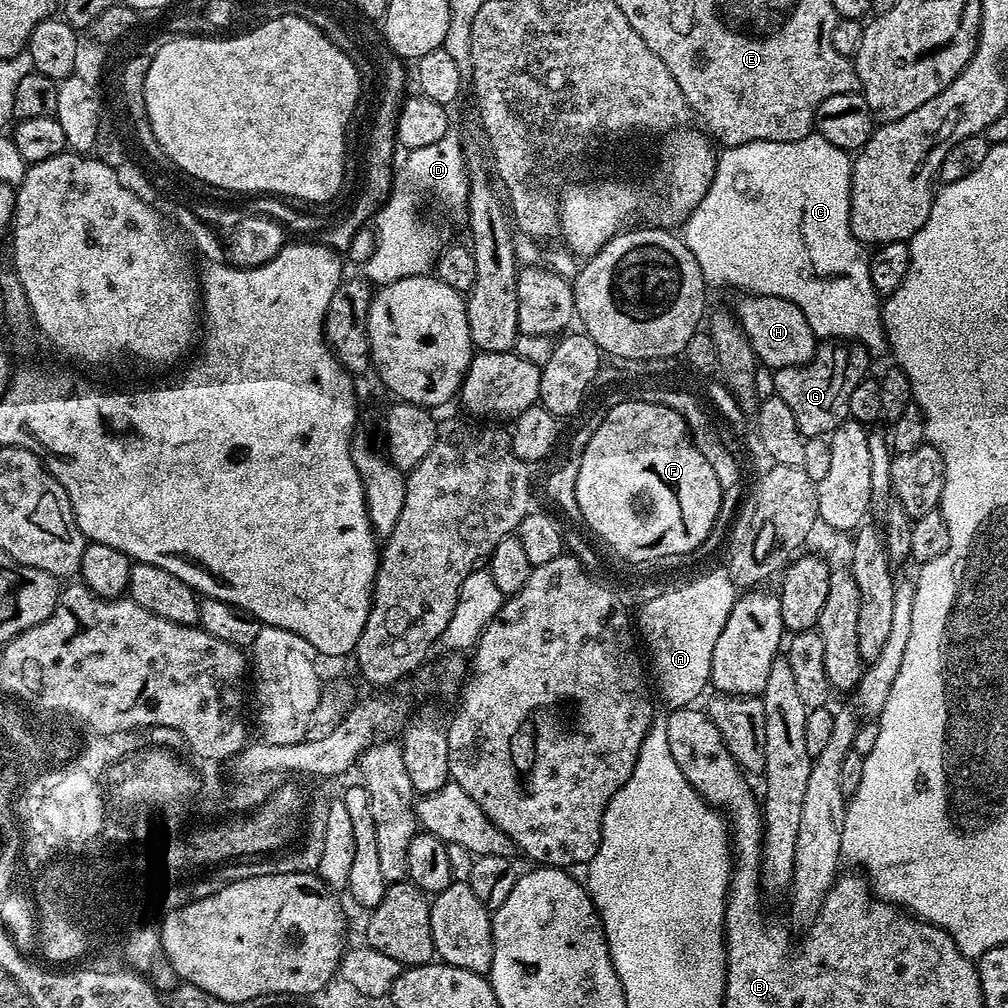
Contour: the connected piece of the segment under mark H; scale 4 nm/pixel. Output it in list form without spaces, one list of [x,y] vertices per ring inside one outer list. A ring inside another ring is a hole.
[[[741,295],[741,300],[734,307],[735,317],[740,322],[740,329],[748,336],[750,346],[754,350],[757,361],[761,365],[778,368],[798,368],[808,363],[812,355],[816,352],[814,345],[814,335],[811,326],[805,323],[803,312],[800,308],[790,306],[787,300],[777,300],[775,298],[759,298],[753,295]]]

